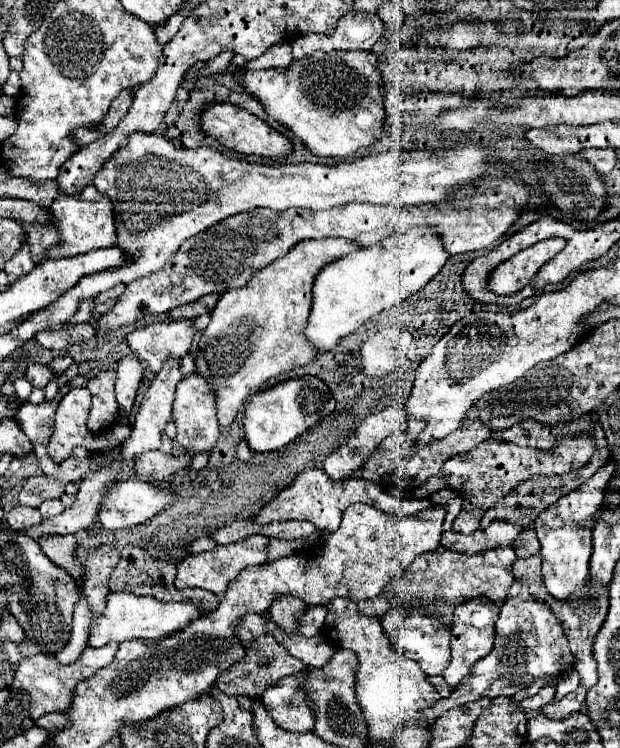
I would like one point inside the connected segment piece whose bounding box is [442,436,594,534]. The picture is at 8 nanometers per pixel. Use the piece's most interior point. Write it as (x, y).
(493, 469)

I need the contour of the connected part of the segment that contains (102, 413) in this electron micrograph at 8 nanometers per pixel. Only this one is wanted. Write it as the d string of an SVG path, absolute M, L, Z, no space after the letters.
M106 370L94 376L92 380L84 380L84 386L92 394L92 408L88 418L90 432L102 432L120 418L118 402L115 395L116 370Z

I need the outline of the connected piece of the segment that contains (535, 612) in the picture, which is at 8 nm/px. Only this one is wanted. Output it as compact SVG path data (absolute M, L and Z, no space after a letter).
M514 580L500 608L500 616L496 620L494 648L488 656L478 660L478 664L474 664L474 668L470 670L470 676L468 676L470 686L464 684L454 688L448 698L442 698L438 700L438 704L426 708L426 712L422 712L422 720L434 722L446 710L460 704L468 704L478 696L480 698L482 696L486 698L514 696L516 692L524 690L524 684L530 684L534 678L540 678L540 676L548 676L550 684L554 684L558 674L570 670L572 666L574 666L574 656L568 648L568 638L564 636L562 624L556 620L550 606L534 600L526 584Z

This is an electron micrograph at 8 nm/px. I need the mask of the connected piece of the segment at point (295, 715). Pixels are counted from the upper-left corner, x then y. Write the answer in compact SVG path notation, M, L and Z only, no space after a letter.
M298 672L290 678L282 678L278 684L270 686L262 702L272 716L272 720L288 732L310 732L314 728L314 714L310 700L300 688L304 672Z

